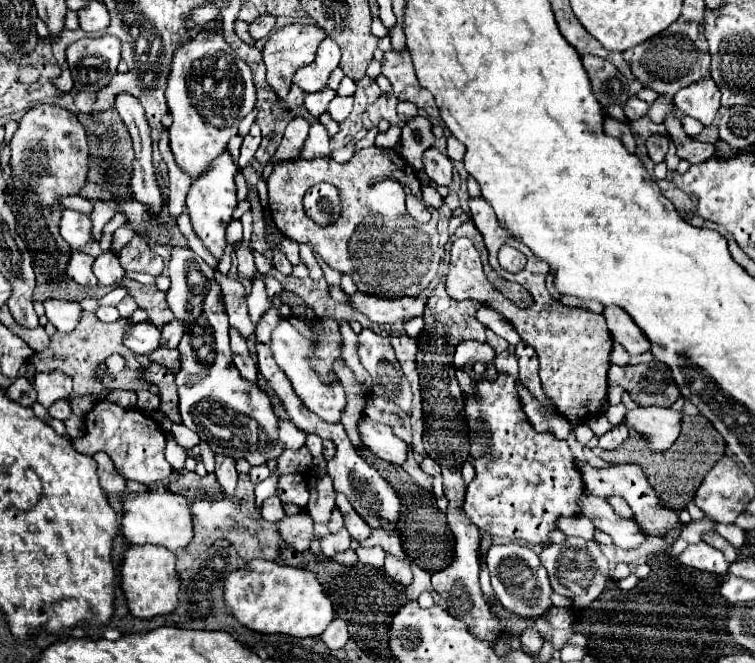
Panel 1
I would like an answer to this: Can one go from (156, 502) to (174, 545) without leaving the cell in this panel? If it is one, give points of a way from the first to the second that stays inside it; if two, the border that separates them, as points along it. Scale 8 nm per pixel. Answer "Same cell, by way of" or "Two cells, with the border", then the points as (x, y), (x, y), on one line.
Same cell, by way of (164, 522)

